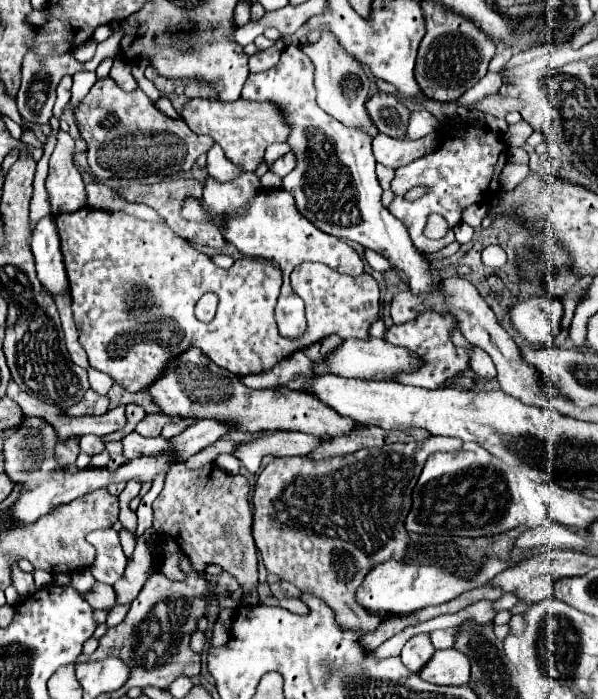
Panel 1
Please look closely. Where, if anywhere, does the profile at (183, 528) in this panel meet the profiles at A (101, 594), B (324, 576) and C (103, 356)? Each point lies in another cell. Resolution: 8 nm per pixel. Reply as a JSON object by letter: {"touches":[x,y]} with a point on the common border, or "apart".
{"A":"apart","B":{"touches":[252,534]},"C":"apart"}

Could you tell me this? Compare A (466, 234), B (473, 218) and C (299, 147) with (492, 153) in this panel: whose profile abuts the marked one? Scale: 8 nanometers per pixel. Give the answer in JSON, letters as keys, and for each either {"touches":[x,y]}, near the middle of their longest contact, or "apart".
{"A":{"touches":[453,231]},"B":{"touches":[469,205]},"C":{"touches":[407,232]}}

